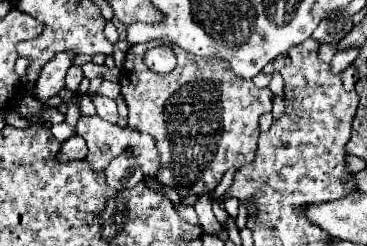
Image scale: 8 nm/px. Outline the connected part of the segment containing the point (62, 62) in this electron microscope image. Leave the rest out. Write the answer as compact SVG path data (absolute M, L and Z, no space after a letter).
M56 54L56 58L52 58L52 62L48 62L48 66L42 68L34 86L38 100L46 102L54 94L60 94L60 90L66 86L64 76L66 70L72 66L72 58L74 54Z

